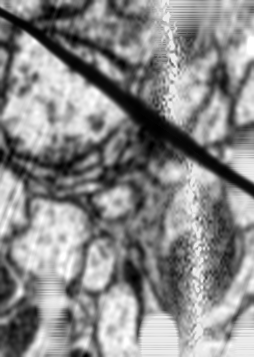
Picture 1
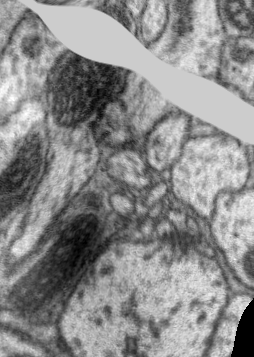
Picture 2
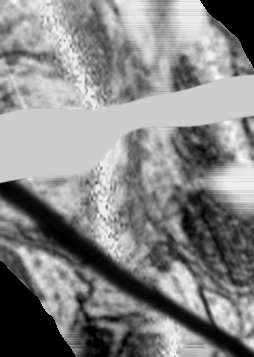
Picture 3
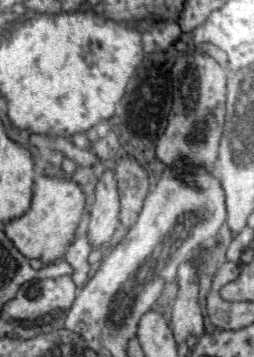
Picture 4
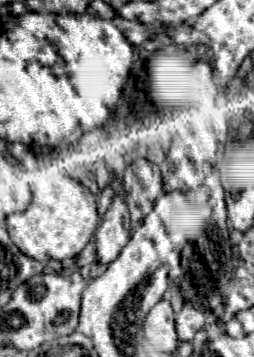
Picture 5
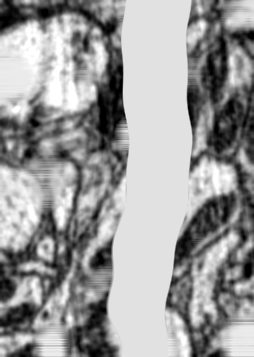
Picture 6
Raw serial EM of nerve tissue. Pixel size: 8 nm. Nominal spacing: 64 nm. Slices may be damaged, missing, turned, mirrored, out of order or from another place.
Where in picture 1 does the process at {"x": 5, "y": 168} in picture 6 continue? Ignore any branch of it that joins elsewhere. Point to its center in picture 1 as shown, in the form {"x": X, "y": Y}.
{"x": 54, "y": 244}

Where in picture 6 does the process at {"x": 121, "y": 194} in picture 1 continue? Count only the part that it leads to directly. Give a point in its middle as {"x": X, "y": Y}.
{"x": 97, "y": 179}

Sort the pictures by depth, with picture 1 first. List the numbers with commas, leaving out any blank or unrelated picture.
1, 3, 2, 5, 4, 6

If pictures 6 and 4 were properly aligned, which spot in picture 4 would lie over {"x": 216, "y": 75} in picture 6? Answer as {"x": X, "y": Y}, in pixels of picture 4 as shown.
{"x": 190, "y": 77}

